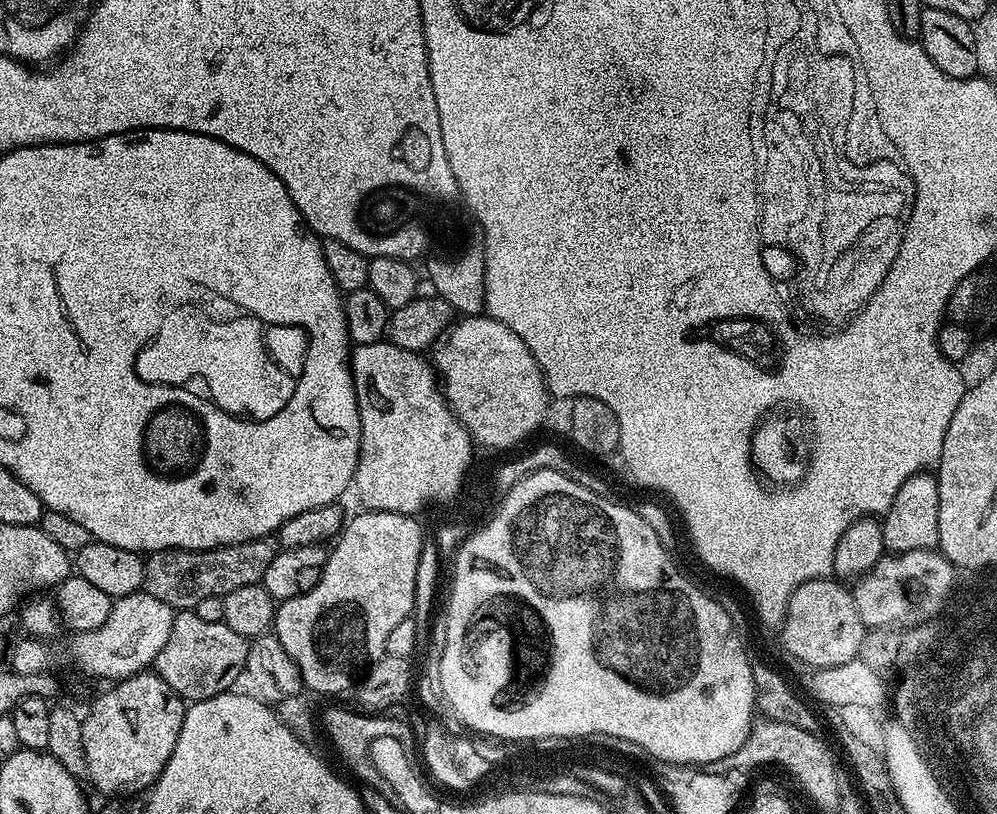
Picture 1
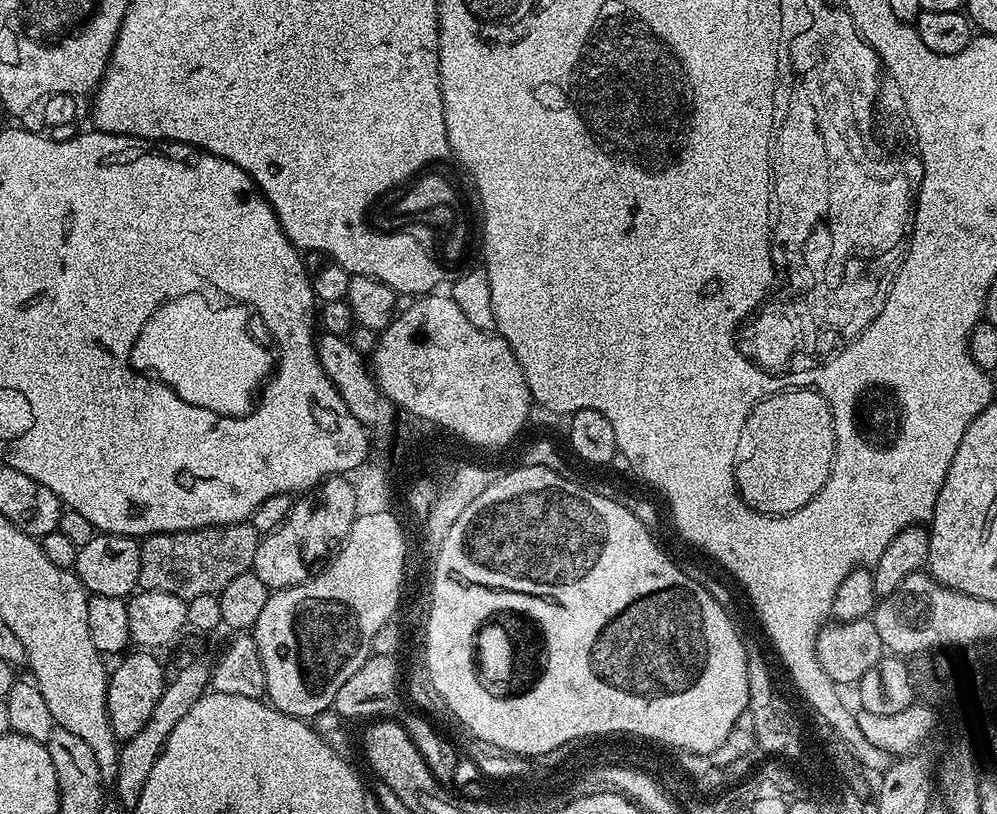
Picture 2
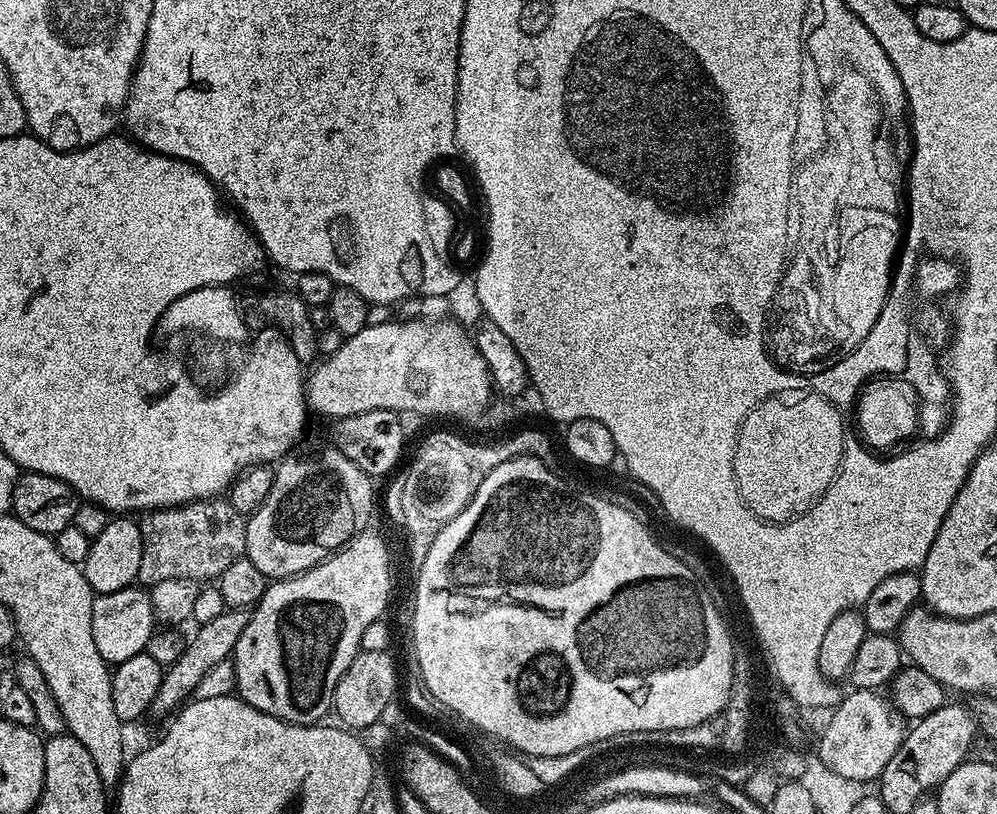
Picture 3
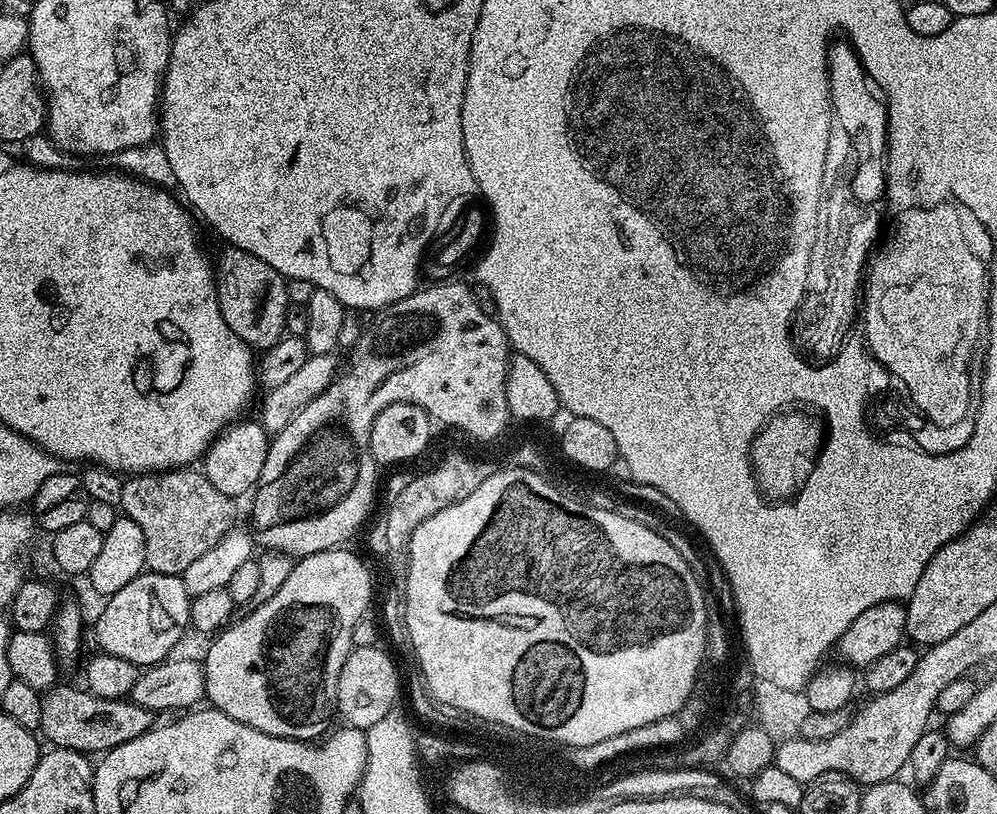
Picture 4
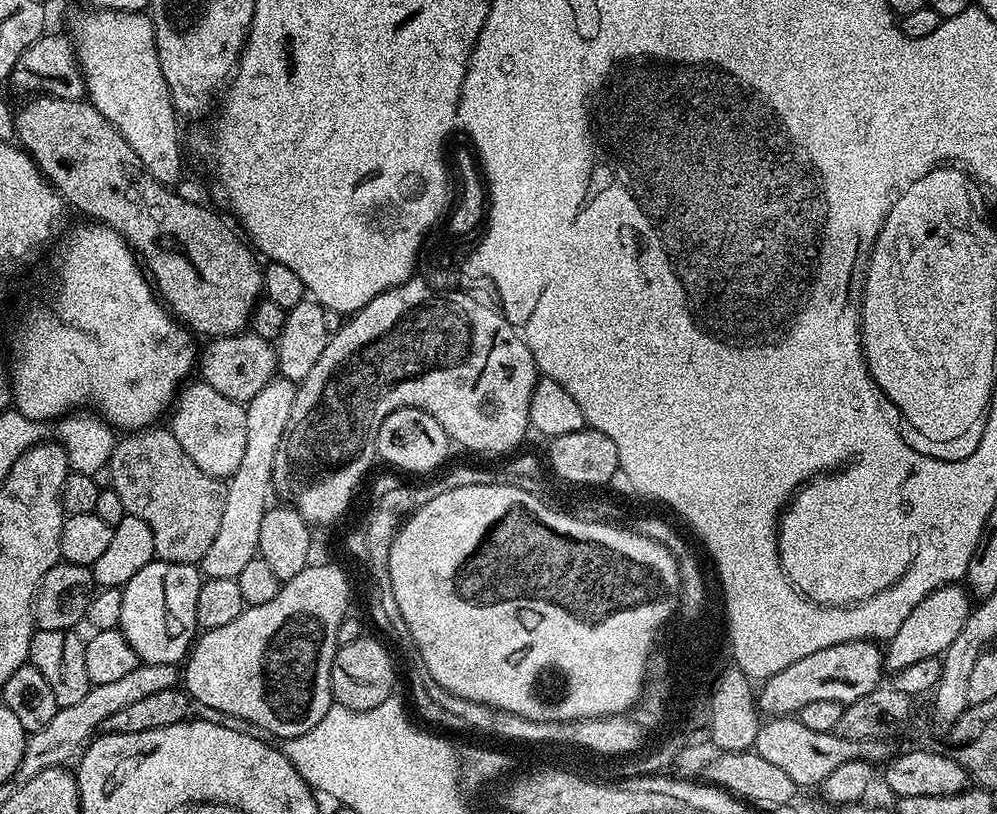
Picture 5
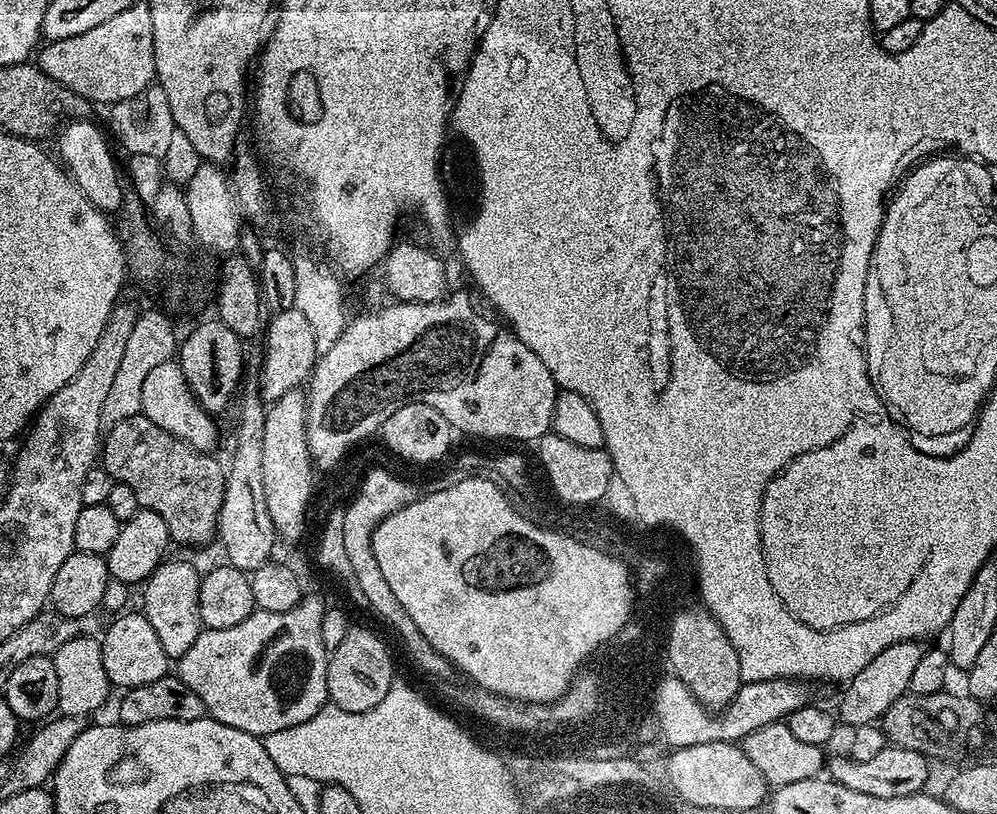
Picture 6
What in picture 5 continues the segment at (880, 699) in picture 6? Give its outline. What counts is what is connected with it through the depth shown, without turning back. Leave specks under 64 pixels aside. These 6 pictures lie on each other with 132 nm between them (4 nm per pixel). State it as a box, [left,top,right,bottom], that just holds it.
[883,583,970,674]

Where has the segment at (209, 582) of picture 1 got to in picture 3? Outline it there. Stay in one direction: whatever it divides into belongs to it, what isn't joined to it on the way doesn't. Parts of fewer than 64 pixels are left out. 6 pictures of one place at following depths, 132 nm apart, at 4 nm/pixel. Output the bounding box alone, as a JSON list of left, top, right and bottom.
[136,498,246,586]

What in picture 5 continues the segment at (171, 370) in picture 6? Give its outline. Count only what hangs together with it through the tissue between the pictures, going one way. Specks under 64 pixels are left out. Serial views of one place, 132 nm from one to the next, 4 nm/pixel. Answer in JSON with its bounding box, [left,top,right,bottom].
[170,382,246,478]

